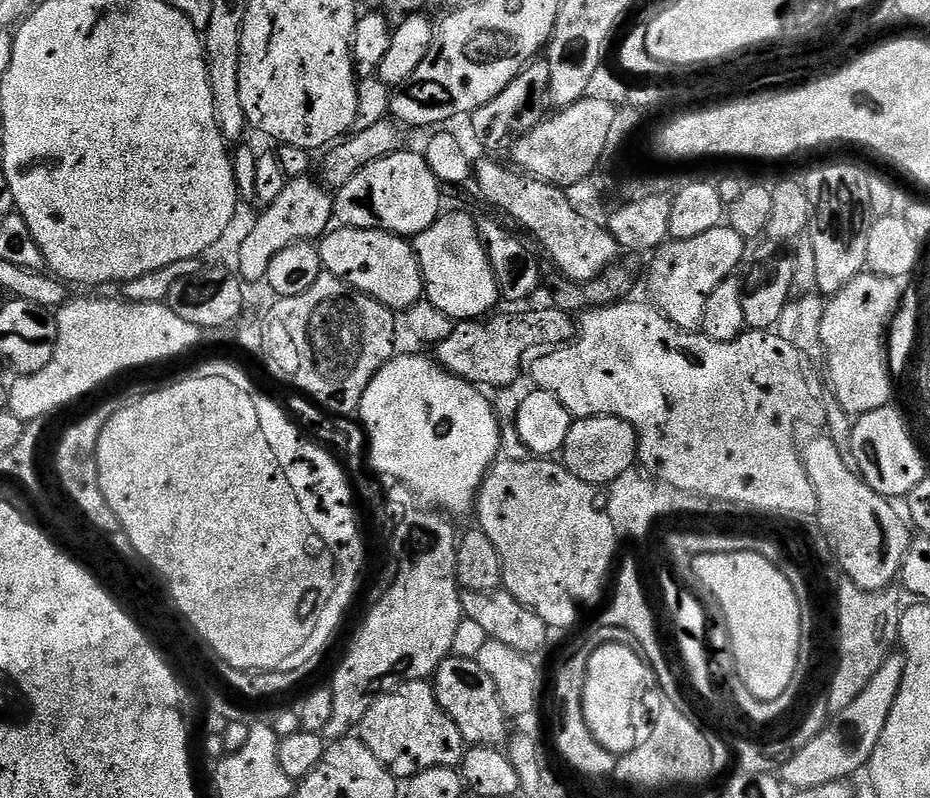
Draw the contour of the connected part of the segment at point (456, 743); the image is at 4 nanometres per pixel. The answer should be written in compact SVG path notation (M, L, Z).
M408 680L399 688L377 696L370 710L366 710L366 718L362 718L358 739L397 778L411 778L431 768L459 769L466 751L458 726L442 710L435 687L428 680Z

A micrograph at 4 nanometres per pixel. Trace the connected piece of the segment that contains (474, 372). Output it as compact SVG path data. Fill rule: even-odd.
M548 306L537 312L520 311L524 310L513 311L516 312L513 316L493 315L491 318L453 323L448 337L435 345L436 363L450 374L485 389L504 388L519 378L520 363L528 348L544 350L549 346L563 346L577 335L578 328L573 317L558 307Z

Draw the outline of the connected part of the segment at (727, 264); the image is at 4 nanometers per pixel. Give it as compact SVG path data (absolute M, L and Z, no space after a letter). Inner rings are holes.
M727 226L706 230L706 234L698 234L698 238L669 239L650 256L648 292L652 295L651 303L680 328L699 329L704 323L710 294L735 273L732 271L744 260L744 248L746 241L742 234Z

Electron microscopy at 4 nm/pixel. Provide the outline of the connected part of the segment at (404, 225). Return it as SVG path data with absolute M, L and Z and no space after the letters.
M408 151L392 152L386 158L378 158L378 162L370 162L338 189L334 196L335 219L343 227L380 228L395 236L415 238L442 215L442 184L431 172L424 154Z

